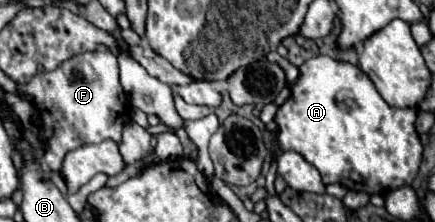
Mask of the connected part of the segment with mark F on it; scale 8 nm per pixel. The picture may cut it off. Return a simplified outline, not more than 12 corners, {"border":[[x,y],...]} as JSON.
{"border":[[113,52],[17,84],[39,110],[43,180],[69,150],[121,144],[131,104]]}

